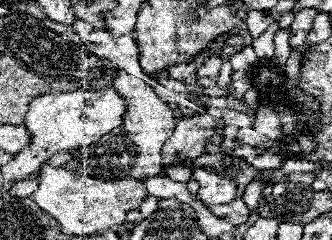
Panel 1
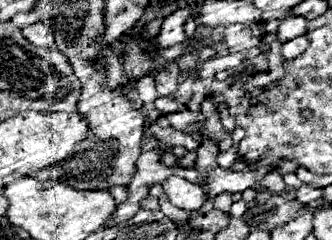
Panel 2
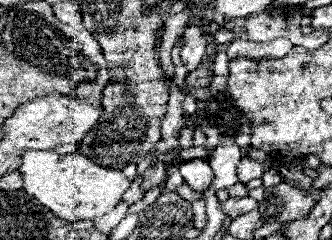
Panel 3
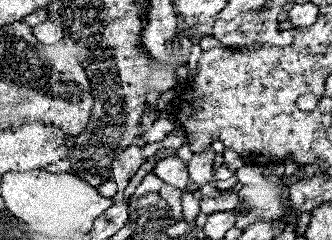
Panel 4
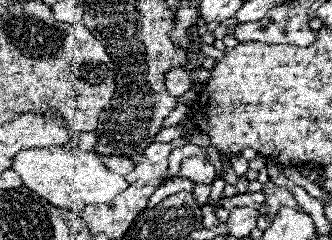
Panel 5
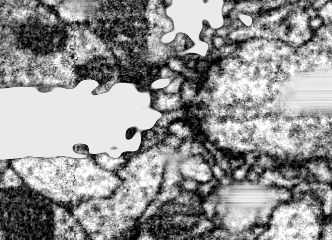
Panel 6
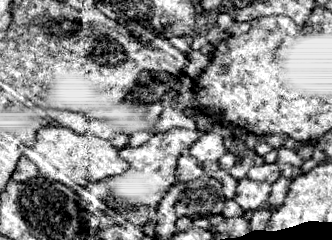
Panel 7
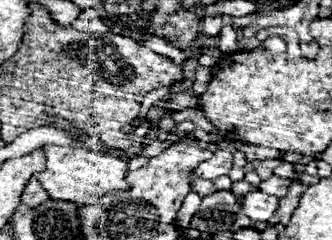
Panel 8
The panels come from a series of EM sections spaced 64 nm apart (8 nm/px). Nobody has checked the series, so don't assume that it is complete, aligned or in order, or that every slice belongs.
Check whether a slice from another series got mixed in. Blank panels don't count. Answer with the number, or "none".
none

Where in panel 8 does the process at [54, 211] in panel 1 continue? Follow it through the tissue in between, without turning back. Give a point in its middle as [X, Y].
[74, 173]

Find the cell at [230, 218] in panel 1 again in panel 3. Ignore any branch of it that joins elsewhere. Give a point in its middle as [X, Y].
[233, 207]

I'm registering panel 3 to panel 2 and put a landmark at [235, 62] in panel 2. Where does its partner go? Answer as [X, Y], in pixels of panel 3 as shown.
[262, 51]

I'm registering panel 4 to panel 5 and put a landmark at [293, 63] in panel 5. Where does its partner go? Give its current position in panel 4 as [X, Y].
[267, 62]

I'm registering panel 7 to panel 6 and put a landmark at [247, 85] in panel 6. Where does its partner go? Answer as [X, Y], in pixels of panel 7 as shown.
[258, 65]

